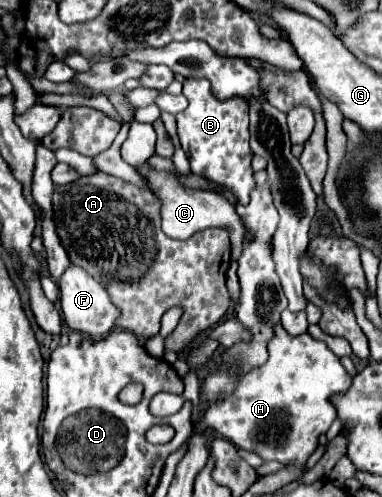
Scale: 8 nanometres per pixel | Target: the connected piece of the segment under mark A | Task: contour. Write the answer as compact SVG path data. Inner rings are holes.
M96 172L92 176L84 176L72 184L56 186L54 190L54 222L58 236L70 256L70 260L84 270L88 270L94 278L98 278L104 286L112 304L120 310L120 318L116 326L128 332L134 332L142 338L152 338L160 332L160 318L172 306L182 306L184 316L178 322L176 330L166 338L166 348L180 352L194 338L208 328L216 326L220 318L230 308L230 294L226 288L226 270L230 266L230 236L228 230L206 228L194 234L188 240L172 240L160 230L158 220L158 198L138 188L122 178Z

